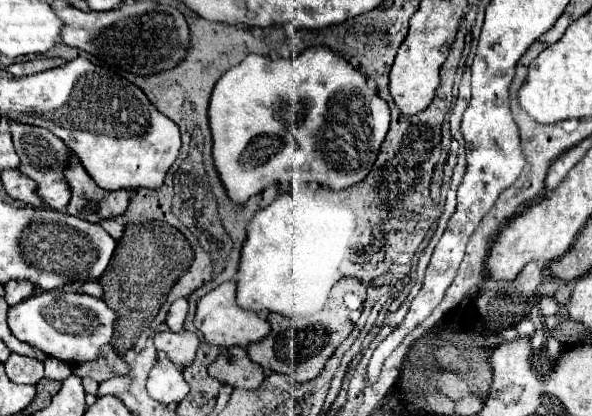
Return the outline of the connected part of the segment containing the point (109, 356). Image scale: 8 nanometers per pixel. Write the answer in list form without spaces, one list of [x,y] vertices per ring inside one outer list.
[[[106,345],[102,349],[100,359],[92,361],[92,363],[82,363],[82,365],[72,365],[74,375],[78,377],[90,377],[98,383],[116,377],[116,375],[126,375],[130,373],[130,363],[116,351],[116,347]]]

